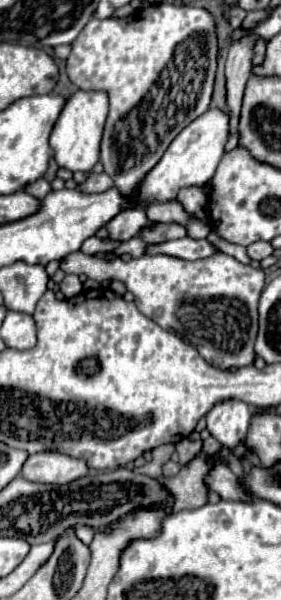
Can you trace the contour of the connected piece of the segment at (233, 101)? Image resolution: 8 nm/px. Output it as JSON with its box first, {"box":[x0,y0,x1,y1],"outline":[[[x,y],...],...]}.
{"box":[226,35,258,137],"outline":[[[248,35],[230,45],[228,59],[226,59],[226,107],[230,115],[230,137],[238,131],[238,117],[246,81],[252,71],[252,55],[254,55],[254,41],[258,37]]]}

